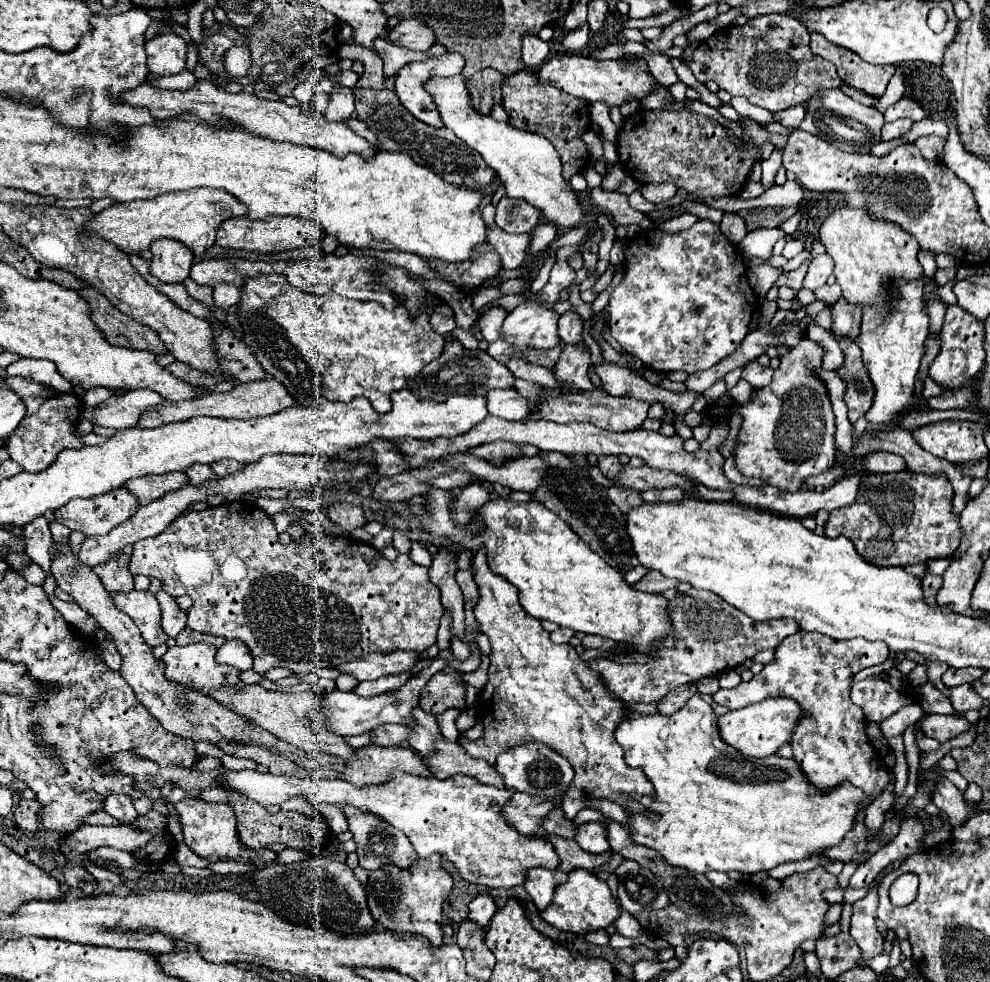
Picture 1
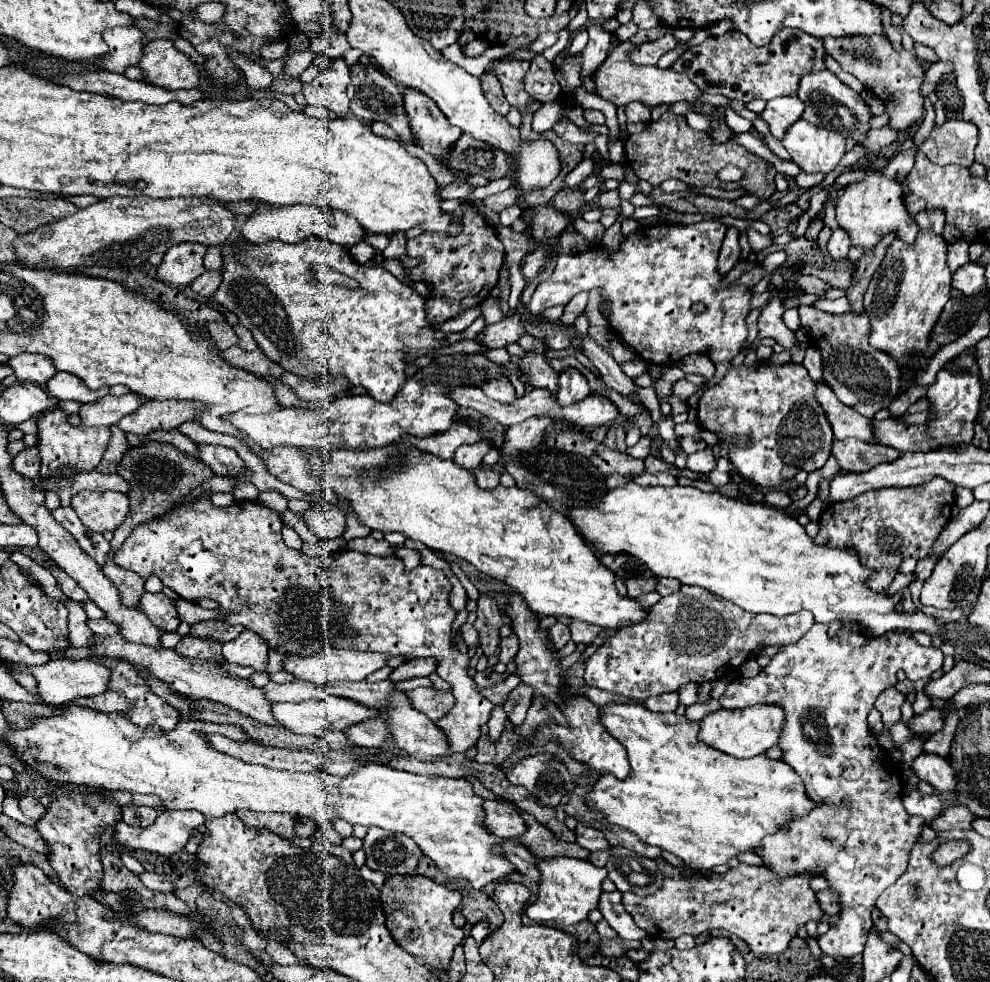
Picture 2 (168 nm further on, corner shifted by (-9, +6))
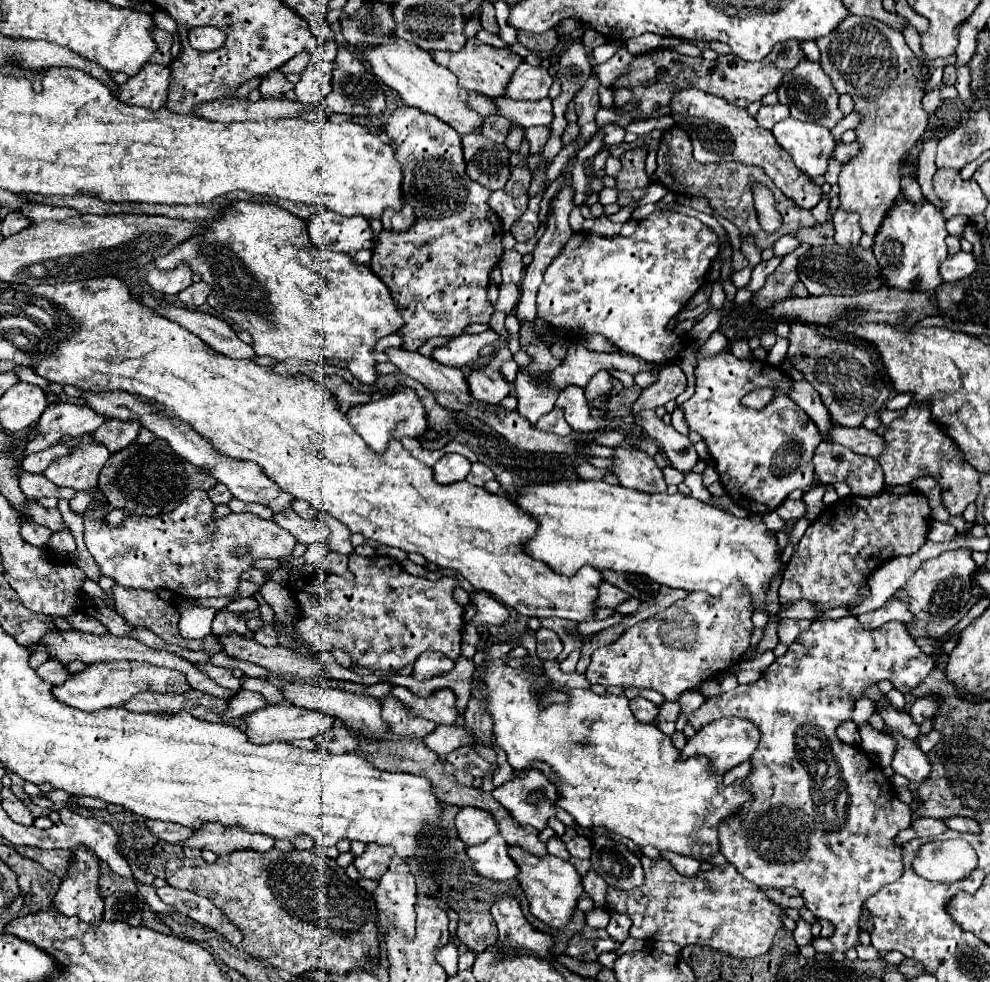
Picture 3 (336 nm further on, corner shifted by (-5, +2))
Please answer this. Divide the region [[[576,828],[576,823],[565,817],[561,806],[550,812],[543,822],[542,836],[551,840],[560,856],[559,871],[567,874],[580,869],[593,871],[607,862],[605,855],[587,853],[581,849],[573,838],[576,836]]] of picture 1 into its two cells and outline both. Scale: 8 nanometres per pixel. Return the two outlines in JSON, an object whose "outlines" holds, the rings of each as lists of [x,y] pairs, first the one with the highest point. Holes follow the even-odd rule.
{"outlines":[[[[558,806],[544,818],[543,830],[547,835],[556,835],[563,839],[572,839],[576,836],[576,823],[572,819],[567,819],[562,811],[561,806]]],[[[542,833],[542,836],[546,840],[551,840],[556,853],[560,856],[559,871],[563,871],[563,873],[568,874],[580,869],[593,871],[607,862],[605,855],[587,853],[581,849],[580,844],[574,838],[563,839],[563,837],[545,833]]]]}

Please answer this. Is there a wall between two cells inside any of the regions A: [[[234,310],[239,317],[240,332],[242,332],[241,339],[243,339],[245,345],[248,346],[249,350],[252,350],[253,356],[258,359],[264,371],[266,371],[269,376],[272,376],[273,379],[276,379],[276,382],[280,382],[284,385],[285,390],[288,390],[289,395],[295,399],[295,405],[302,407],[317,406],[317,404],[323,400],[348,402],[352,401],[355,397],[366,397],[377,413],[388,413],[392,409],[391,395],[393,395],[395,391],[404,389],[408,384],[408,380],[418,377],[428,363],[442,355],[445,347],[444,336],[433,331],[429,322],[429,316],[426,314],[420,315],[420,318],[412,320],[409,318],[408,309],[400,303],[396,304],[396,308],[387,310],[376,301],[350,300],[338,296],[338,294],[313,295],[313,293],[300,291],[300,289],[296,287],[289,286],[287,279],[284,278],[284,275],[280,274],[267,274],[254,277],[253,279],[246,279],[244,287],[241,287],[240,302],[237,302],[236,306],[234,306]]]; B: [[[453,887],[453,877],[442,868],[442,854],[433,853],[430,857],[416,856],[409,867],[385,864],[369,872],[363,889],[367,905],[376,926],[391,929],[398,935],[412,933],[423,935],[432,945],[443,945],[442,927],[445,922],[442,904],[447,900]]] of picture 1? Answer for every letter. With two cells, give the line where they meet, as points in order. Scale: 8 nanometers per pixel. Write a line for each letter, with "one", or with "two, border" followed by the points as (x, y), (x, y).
A: one
B: one

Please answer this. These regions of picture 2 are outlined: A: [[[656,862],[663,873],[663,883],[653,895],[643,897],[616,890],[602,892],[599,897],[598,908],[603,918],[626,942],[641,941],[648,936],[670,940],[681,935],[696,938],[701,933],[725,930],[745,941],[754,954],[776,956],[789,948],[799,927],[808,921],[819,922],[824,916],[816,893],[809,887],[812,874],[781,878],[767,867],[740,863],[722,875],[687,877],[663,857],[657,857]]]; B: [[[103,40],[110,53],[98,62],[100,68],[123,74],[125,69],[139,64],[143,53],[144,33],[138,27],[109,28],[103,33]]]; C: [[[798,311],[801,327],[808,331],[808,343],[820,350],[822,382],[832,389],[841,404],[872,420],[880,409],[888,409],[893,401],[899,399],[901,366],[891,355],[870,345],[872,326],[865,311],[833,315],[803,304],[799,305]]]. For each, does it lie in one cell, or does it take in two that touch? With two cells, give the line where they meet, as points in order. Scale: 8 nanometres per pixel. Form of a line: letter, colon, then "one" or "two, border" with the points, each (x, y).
A: two, border (622, 892), (621, 904), (634, 923), (648, 935)
B: one
C: one

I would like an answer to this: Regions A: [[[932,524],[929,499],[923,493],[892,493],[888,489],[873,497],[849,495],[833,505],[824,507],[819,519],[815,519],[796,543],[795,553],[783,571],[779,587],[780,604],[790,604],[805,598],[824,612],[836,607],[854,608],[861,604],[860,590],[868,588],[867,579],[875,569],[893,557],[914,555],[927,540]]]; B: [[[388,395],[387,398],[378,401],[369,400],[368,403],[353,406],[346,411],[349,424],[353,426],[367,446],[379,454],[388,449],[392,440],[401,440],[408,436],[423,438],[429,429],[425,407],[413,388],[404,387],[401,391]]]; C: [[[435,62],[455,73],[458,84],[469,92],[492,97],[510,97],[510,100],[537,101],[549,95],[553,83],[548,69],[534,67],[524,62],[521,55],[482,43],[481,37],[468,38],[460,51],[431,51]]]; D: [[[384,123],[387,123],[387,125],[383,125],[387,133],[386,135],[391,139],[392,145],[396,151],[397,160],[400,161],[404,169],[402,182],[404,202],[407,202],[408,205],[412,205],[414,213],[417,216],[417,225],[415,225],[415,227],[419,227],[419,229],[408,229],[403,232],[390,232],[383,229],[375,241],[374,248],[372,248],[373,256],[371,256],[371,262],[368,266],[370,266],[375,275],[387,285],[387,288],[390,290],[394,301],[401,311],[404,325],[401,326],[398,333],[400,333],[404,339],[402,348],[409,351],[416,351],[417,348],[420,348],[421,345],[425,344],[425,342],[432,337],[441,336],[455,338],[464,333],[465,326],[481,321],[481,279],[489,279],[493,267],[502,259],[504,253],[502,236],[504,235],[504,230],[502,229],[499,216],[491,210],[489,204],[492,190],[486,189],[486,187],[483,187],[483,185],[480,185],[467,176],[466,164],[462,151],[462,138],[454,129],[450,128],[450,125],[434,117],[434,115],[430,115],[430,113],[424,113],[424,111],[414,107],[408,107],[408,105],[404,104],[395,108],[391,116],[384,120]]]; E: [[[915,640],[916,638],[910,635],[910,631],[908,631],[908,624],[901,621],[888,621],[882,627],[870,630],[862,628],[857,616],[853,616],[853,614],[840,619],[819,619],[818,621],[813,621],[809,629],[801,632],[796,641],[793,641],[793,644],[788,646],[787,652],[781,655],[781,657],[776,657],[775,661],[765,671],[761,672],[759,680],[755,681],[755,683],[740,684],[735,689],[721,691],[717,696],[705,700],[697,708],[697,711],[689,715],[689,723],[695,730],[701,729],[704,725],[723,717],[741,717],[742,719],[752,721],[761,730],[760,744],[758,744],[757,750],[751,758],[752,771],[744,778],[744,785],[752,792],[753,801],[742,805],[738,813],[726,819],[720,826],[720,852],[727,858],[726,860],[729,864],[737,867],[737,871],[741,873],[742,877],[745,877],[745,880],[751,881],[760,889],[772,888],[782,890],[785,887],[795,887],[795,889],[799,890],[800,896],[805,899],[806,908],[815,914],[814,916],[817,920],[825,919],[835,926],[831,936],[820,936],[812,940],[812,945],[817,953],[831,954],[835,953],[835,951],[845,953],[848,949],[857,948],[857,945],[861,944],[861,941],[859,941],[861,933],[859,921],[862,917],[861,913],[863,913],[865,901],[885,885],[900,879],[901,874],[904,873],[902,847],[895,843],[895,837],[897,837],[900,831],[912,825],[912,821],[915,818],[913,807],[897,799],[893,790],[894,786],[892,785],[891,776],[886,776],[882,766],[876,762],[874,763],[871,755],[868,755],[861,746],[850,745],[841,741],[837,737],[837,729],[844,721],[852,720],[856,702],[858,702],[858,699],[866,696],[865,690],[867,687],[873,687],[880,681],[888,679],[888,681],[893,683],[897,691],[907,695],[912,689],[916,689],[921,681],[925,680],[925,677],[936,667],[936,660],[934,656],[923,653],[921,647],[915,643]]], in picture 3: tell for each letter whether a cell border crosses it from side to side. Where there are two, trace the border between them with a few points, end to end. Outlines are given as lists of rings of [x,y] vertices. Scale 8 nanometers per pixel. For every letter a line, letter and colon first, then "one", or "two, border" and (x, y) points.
A: one
B: one
C: two, border (524, 62), (512, 72), (505, 86), (506, 95)
D: one
E: one

